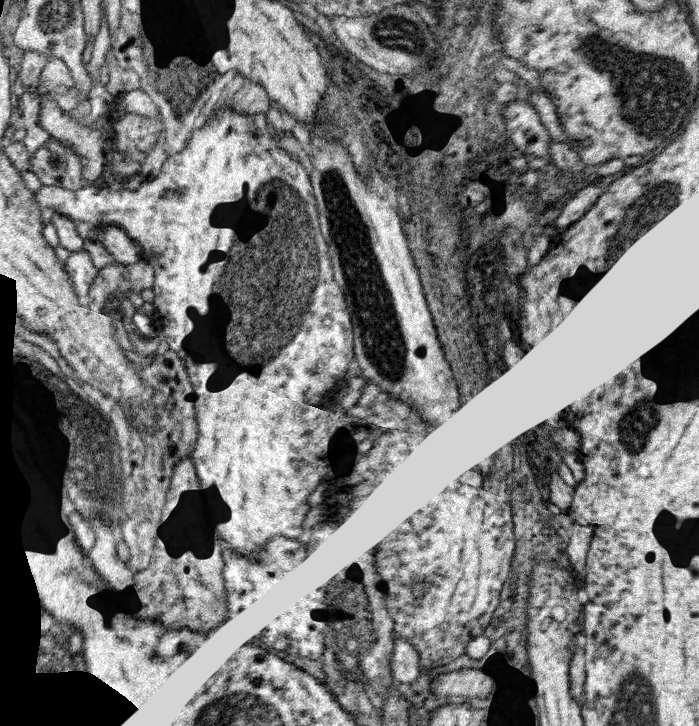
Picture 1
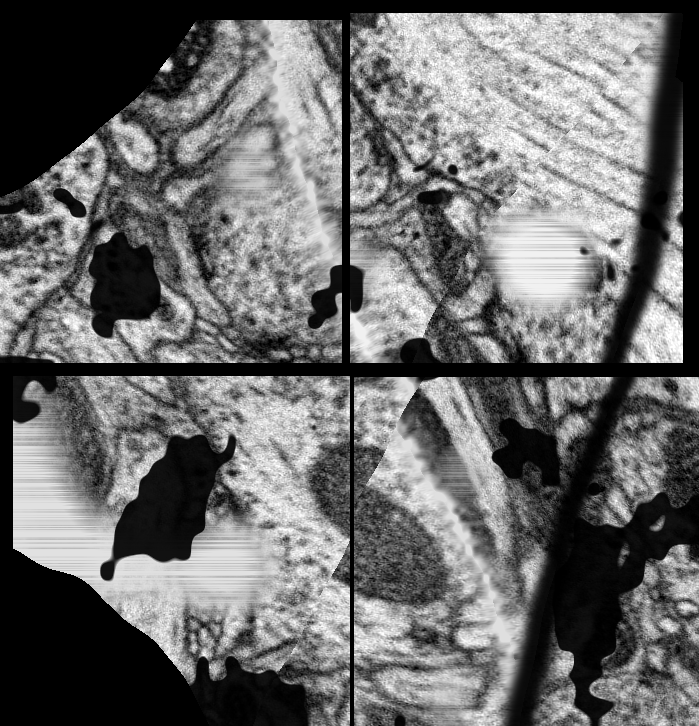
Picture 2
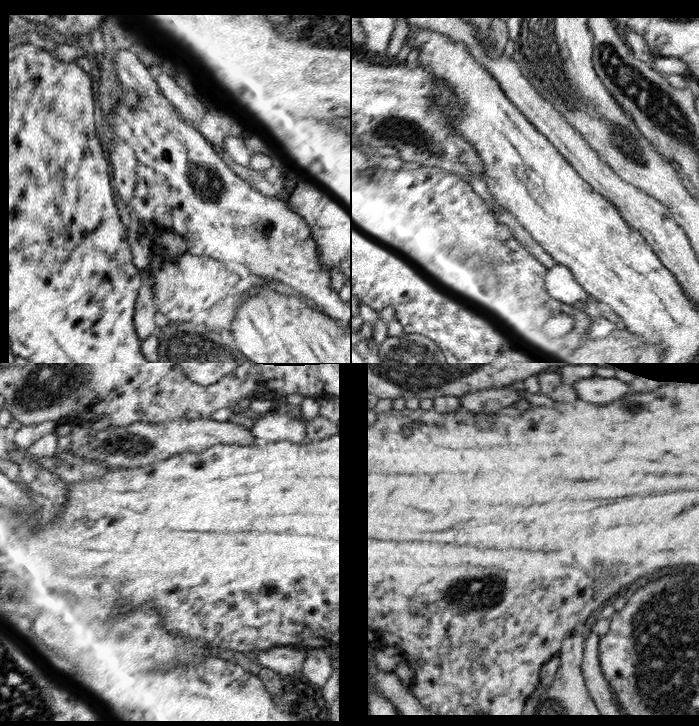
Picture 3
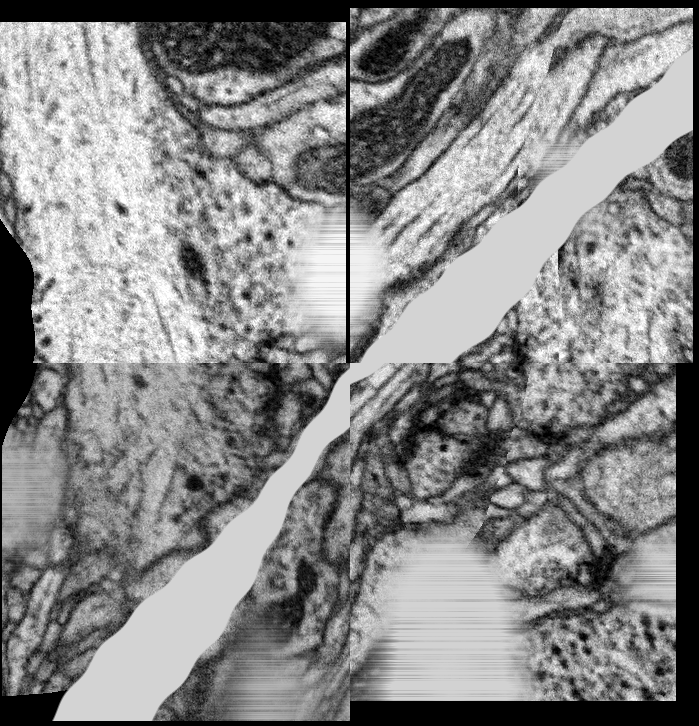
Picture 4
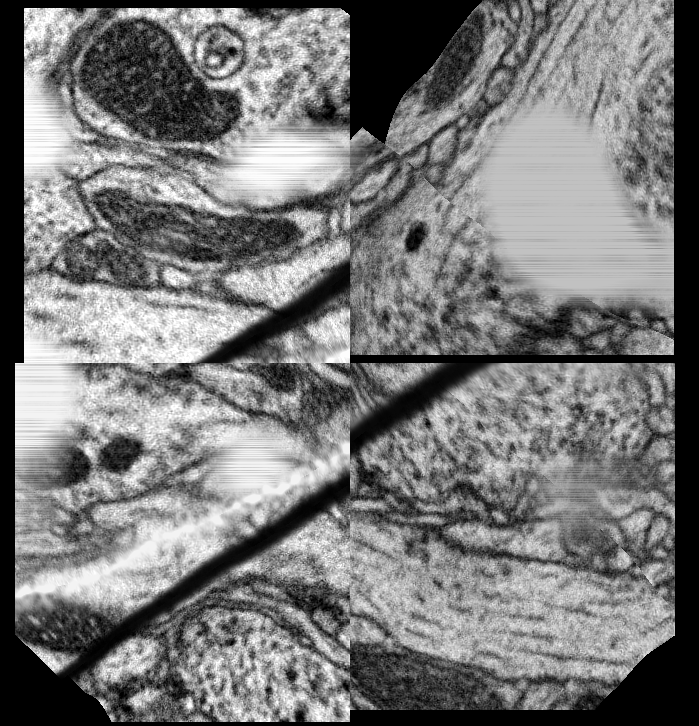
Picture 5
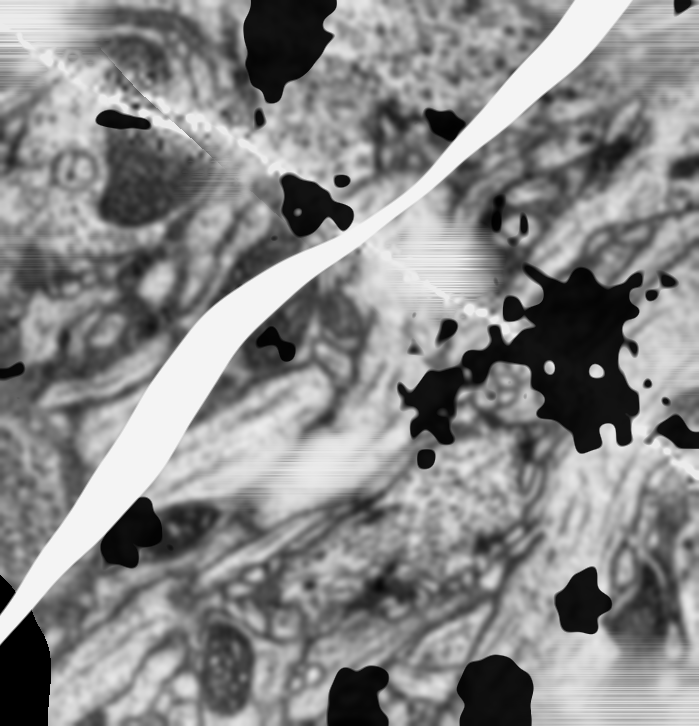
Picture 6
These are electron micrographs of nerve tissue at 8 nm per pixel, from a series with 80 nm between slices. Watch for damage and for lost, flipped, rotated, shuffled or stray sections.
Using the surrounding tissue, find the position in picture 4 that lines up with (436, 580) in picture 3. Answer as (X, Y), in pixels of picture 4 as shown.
(190, 312)

